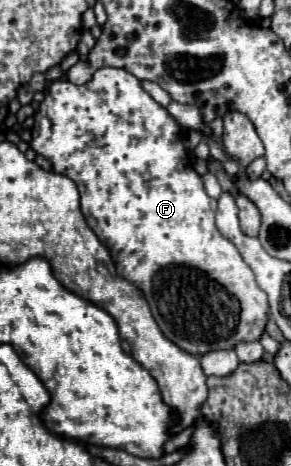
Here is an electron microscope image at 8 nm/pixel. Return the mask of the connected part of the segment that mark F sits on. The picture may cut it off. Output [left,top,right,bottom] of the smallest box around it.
[30,68,268,356]

